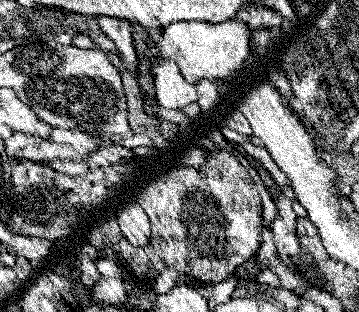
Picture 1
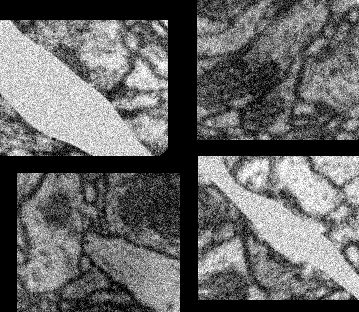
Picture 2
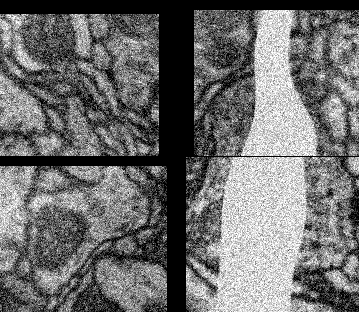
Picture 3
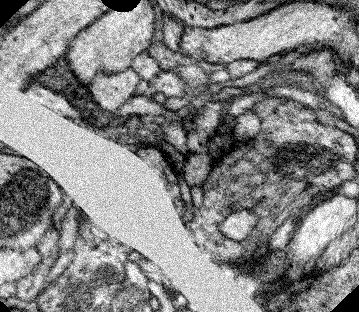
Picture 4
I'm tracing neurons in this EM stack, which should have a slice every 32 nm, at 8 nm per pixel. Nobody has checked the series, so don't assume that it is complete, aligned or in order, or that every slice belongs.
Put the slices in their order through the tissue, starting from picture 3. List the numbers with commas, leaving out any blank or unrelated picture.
3, 2, 1, 4

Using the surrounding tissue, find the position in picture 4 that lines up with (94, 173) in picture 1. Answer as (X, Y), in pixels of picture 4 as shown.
(78, 246)

